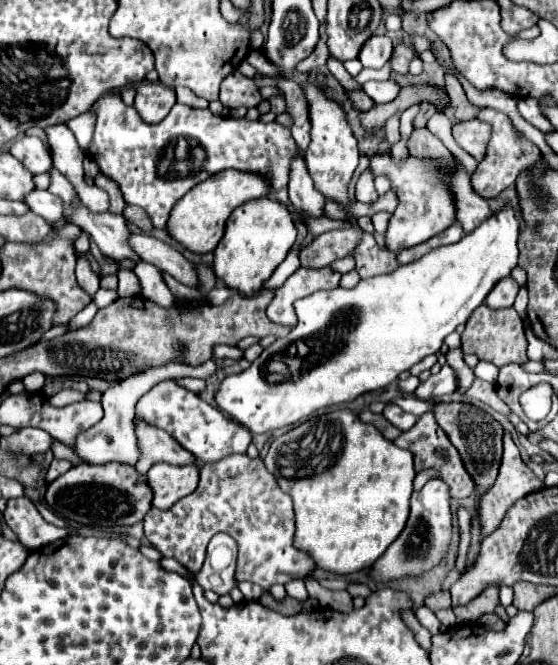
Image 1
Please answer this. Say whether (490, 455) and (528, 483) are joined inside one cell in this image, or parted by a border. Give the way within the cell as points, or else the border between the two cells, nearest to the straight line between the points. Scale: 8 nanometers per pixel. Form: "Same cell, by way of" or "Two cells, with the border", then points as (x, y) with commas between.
Two cells, with the border (480, 500), (482, 496), (485, 496), (485, 493), (488, 493), (493, 488), (497, 480), (502, 459), (502, 434), (504, 434), (504, 431)

